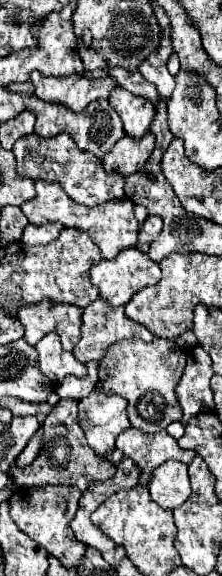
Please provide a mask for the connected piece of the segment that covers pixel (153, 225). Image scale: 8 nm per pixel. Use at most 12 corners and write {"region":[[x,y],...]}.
{"region":[[158,215],[142,223],[138,243],[152,243],[162,229]]}

